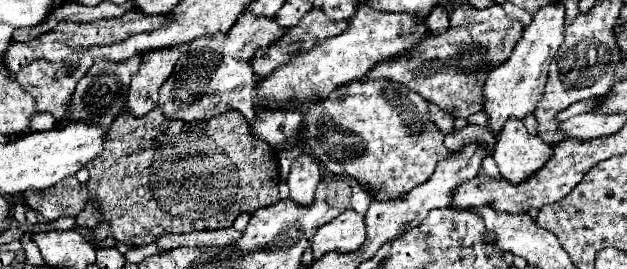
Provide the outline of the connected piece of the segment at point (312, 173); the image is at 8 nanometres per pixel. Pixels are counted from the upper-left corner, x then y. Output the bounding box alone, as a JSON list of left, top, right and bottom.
[287,154,321,204]

